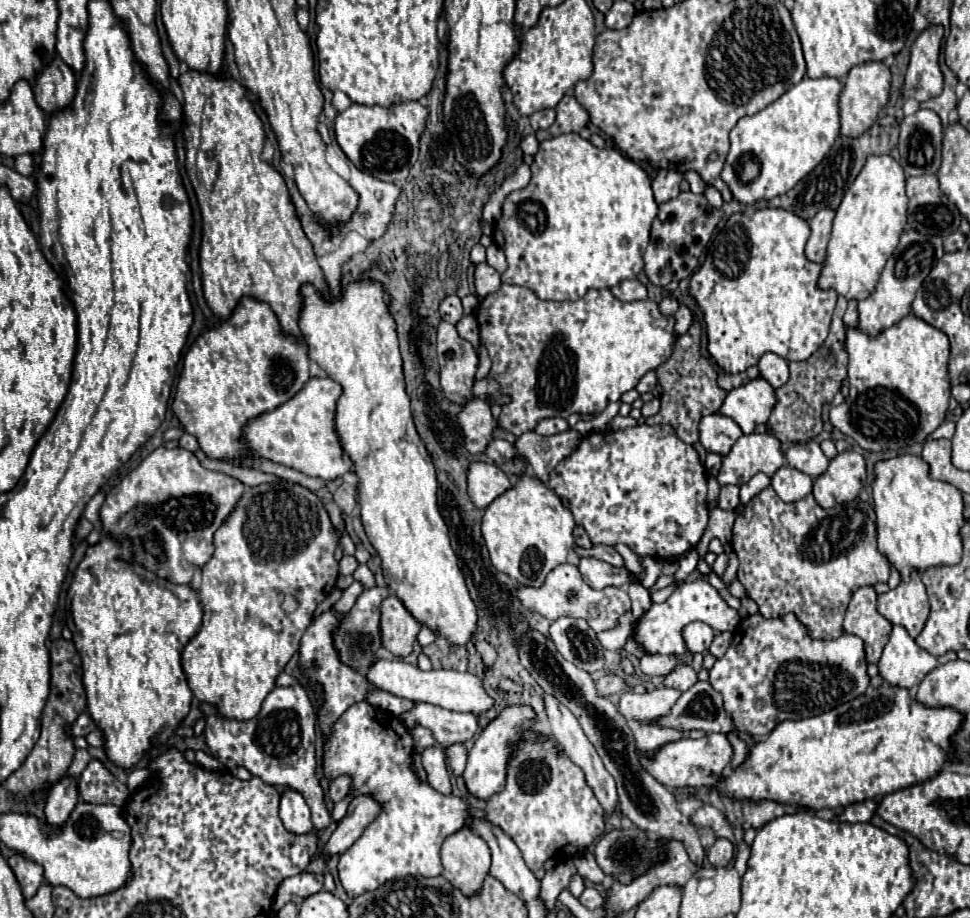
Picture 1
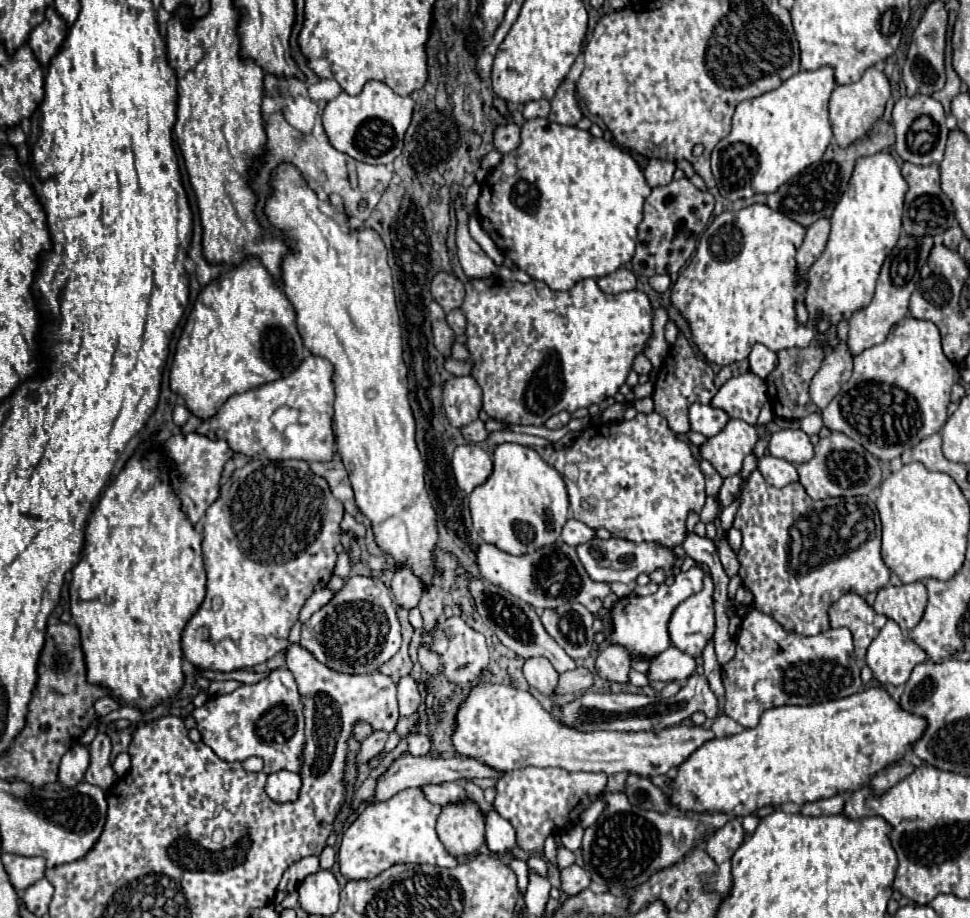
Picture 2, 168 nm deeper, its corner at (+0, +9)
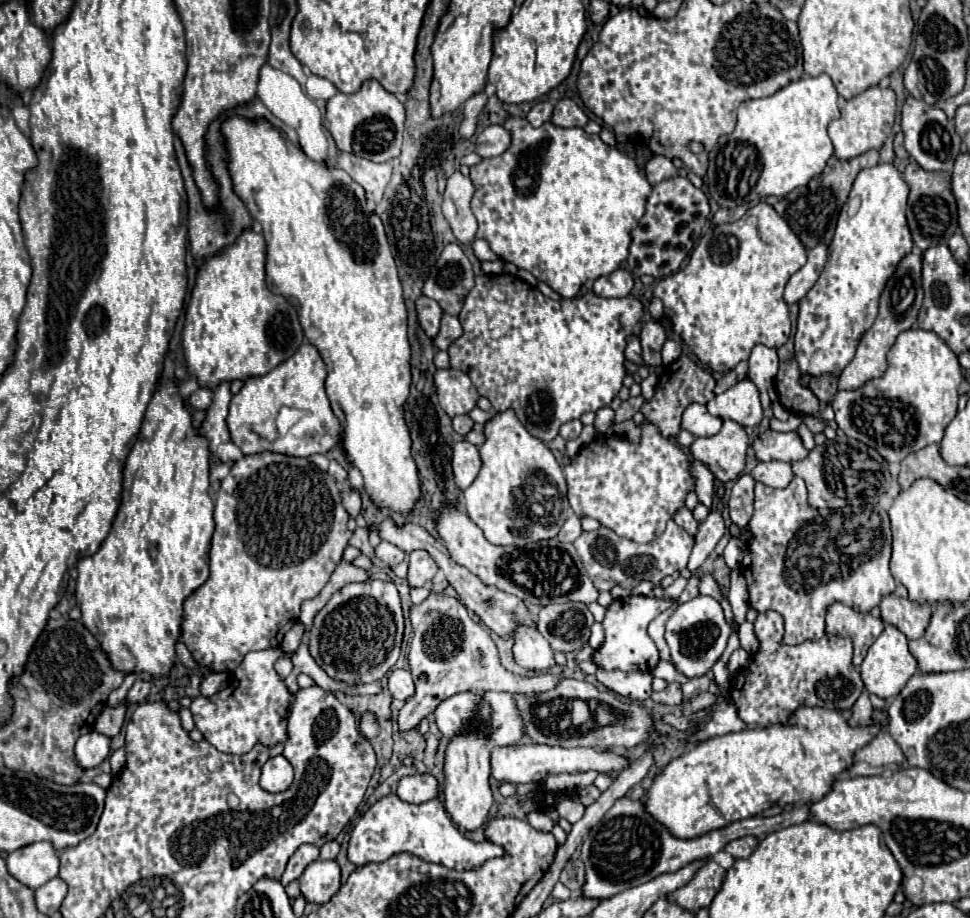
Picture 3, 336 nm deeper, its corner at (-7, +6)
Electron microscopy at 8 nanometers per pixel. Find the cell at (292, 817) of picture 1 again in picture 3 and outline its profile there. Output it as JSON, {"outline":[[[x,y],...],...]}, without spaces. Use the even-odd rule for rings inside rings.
{"outline":[[[278,755],[264,763],[260,787],[268,793],[280,793],[292,785],[292,779],[294,779],[294,767],[288,763],[288,759]]]}

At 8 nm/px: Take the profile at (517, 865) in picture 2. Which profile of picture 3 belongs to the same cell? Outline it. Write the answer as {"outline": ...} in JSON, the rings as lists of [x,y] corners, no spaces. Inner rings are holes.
{"outline":[[[390,793],[376,801],[356,823],[348,843],[348,861],[356,867],[368,863],[380,863],[398,853],[412,853],[428,863],[438,863],[448,869],[464,871],[480,867],[486,859],[508,855],[504,847],[484,841],[472,843],[466,839],[448,819],[442,799],[432,799],[420,805],[404,803],[396,793]]]}

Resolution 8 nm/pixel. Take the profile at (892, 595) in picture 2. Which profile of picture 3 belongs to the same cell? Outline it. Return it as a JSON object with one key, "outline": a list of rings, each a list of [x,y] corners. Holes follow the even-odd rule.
{"outline":[[[894,593],[882,597],[880,609],[882,621],[898,627],[908,639],[922,637],[932,615],[930,603],[912,603],[910,599],[896,597]]]}

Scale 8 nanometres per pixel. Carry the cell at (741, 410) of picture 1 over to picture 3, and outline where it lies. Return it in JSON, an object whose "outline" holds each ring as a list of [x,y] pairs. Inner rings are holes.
{"outline":[[[750,379],[738,381],[728,391],[716,395],[708,403],[708,411],[710,415],[732,419],[742,427],[758,427],[758,423],[762,421],[760,391]]]}

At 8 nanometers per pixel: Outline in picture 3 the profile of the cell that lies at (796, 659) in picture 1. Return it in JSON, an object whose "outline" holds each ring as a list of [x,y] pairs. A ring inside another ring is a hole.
{"outline":[[[776,611],[760,613],[758,619],[754,621],[754,633],[756,633],[756,639],[758,639],[760,645],[758,645],[756,653],[752,655],[750,665],[748,665],[744,671],[738,671],[738,673],[730,679],[730,697],[732,697],[732,703],[736,705],[738,715],[740,715],[740,719],[742,719],[746,725],[768,727],[768,725],[772,725],[772,723],[786,723],[788,717],[790,717],[798,707],[804,707],[804,705],[806,705],[806,707],[826,707],[826,709],[850,709],[850,707],[856,703],[856,699],[860,697],[860,693],[864,691],[864,683],[862,683],[862,679],[860,679],[860,673],[858,673],[856,667],[852,665],[852,639],[840,637],[840,635],[824,635],[824,637],[818,639],[818,641],[804,641],[802,645],[786,645],[786,643],[782,643],[782,637],[784,637],[784,619],[782,619],[782,615],[778,615]]]}

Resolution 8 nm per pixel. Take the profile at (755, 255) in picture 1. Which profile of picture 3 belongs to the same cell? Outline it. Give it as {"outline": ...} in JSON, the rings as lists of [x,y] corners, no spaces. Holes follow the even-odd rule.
{"outline":[[[758,203],[748,213],[734,221],[716,225],[712,231],[702,235],[698,247],[692,251],[686,269],[664,277],[656,289],[654,297],[664,303],[664,315],[670,317],[674,331],[686,341],[686,345],[698,355],[698,359],[712,371],[726,373],[734,369],[740,361],[748,359],[754,345],[762,343],[766,347],[778,349],[790,337],[790,311],[784,301],[784,287],[792,273],[796,273],[806,263],[806,247],[800,243],[798,235],[788,227],[788,223],[770,207],[768,203]]]}

